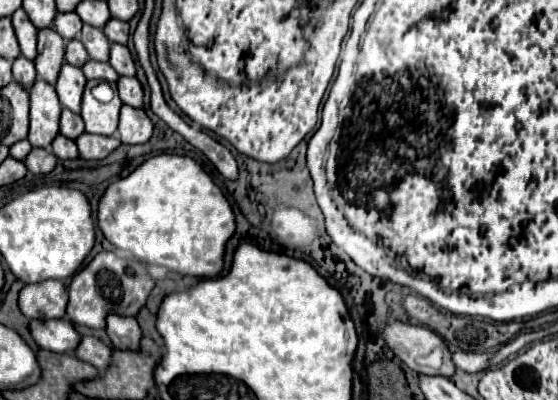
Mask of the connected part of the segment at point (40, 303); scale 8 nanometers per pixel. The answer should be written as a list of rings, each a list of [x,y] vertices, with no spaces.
[[[47,280],[25,286],[19,294],[19,308],[27,318],[63,318],[67,310],[67,290],[63,282]]]

